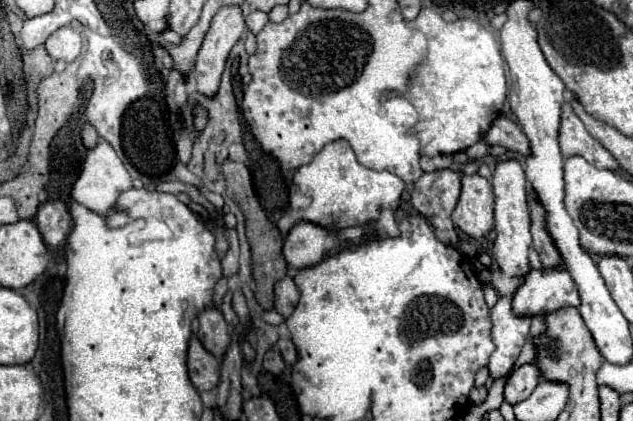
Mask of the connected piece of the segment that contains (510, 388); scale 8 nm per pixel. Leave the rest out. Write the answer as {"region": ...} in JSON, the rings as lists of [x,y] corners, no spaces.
{"region":[[[525,363],[517,367],[505,385],[505,401],[515,405],[527,399],[537,387],[537,383],[539,383],[539,369],[535,367],[535,363]]]}

